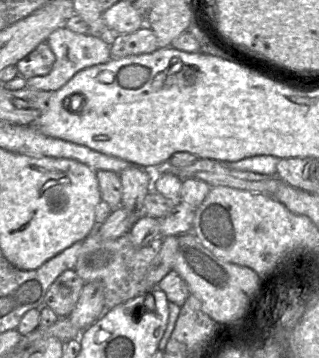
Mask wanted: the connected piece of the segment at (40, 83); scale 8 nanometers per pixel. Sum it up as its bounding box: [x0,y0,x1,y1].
[26,27,111,92]

